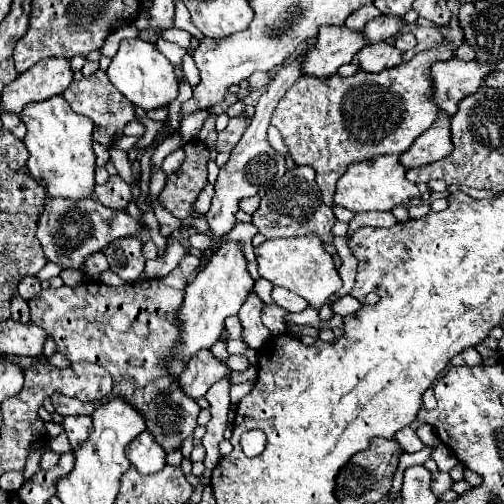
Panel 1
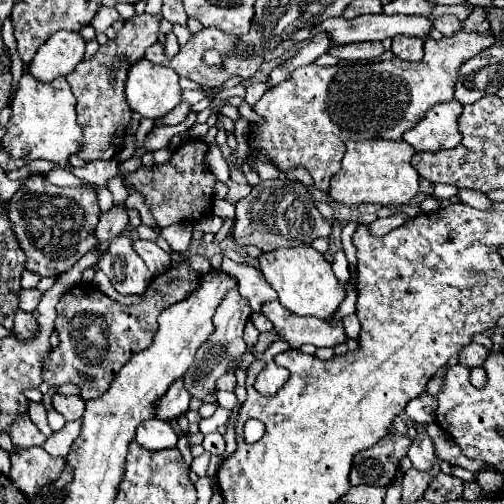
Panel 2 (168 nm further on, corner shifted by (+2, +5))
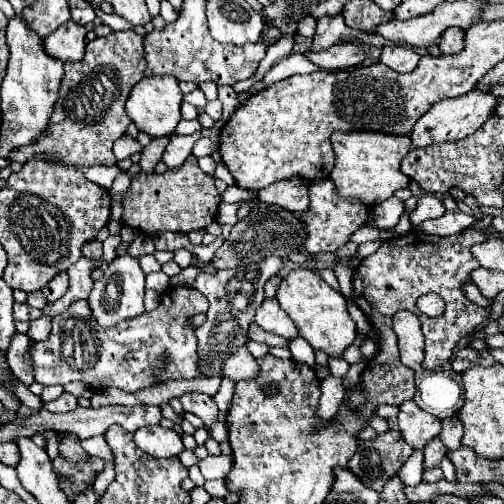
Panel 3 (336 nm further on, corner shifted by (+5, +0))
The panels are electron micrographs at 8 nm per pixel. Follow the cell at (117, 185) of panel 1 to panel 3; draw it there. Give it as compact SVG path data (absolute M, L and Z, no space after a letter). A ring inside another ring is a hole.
M98 239L88 241L82 249L82 255L90 257L90 259L100 259L102 257L102 241L98 241Z

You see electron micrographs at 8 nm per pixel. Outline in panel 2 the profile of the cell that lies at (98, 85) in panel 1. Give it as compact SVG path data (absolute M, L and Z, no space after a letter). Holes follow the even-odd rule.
M143 14L125 20L123 28L115 34L113 40L107 40L107 44L99 46L99 50L89 60L83 60L73 72L69 72L69 84L77 98L77 124L81 124L83 128L81 152L77 152L81 160L111 160L123 148L125 128L131 122L131 108L125 100L127 72L135 64L135 60L141 60L145 56L145 50L157 42L161 18L163 16Z

